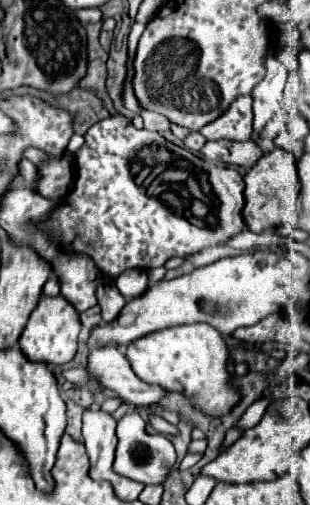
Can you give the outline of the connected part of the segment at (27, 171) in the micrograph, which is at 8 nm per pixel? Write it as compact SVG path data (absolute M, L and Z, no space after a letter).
M22 159L22 161L18 163L18 171L20 171L20 177L24 179L24 185L26 185L26 187L34 187L34 183L36 183L36 175L38 175L36 165L30 163L28 159Z

